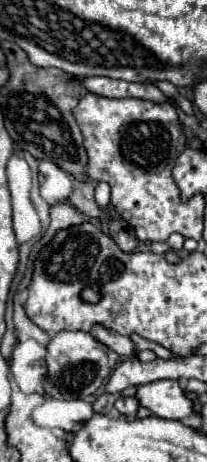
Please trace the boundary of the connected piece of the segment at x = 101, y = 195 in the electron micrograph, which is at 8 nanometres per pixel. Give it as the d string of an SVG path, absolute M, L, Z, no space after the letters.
M104 181L96 185L96 203L100 209L106 209L110 203L110 187Z

